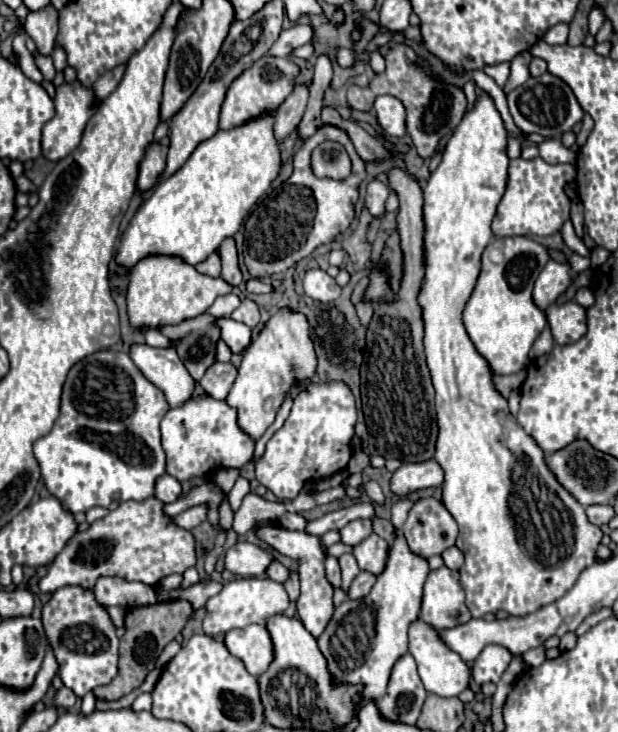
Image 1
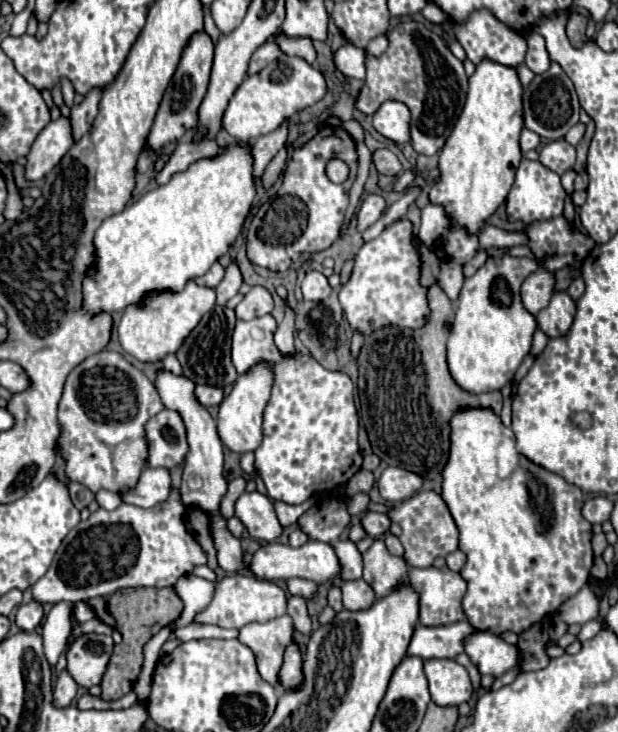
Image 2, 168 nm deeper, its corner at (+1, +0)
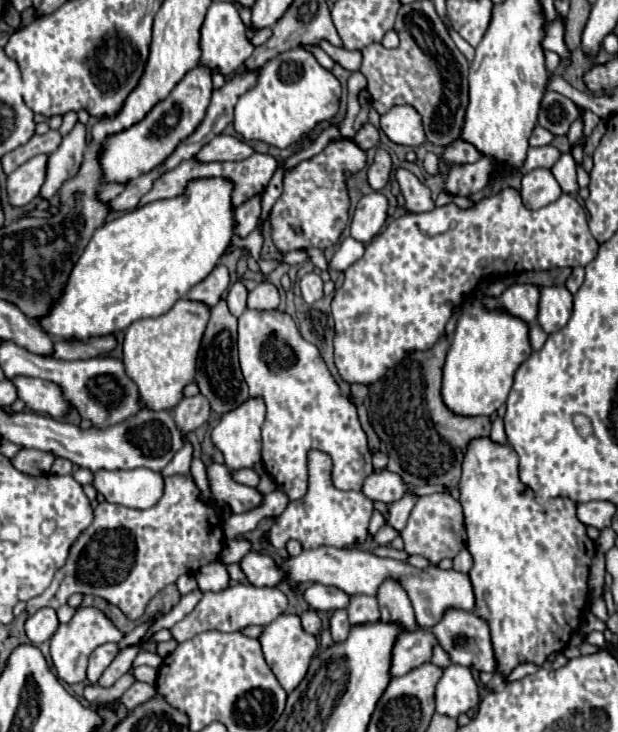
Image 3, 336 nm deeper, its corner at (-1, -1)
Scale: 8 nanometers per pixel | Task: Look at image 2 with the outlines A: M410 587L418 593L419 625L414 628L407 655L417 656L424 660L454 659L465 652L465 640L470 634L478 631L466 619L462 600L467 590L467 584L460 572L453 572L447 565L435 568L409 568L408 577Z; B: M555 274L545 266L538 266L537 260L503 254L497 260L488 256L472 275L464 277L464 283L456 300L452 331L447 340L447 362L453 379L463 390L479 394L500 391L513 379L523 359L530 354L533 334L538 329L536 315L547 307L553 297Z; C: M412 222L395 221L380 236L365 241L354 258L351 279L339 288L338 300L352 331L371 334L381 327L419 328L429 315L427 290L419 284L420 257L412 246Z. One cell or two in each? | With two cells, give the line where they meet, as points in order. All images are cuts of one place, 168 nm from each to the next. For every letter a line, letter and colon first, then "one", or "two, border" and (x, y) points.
A: two, border (466, 619), (436, 626), (419, 624)
B: two, border (538, 266), (520, 284), (521, 303), (535, 315)
C: one

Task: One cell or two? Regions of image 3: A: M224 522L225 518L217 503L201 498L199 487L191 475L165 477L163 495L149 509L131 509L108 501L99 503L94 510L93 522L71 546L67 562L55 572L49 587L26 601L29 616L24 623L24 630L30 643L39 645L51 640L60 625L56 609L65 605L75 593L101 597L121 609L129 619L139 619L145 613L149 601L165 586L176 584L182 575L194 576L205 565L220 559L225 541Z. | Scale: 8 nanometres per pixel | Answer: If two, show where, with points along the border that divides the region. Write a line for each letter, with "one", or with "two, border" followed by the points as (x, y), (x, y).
A: two, border (55, 609), (51, 606), (43, 606), (29, 615)

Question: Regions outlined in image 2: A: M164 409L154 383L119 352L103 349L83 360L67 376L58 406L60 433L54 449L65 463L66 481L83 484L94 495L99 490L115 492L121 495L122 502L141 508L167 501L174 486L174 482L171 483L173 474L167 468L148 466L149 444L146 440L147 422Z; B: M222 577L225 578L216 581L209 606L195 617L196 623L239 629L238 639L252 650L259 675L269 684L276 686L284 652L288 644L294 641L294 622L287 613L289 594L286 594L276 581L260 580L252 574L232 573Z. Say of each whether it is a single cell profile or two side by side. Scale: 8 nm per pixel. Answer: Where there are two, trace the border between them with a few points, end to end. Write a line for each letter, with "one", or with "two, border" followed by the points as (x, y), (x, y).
A: two, border (147, 464), (140, 473), (136, 484), (121, 495)
B: two, border (286, 613), (266, 621), (246, 623), (239, 629)

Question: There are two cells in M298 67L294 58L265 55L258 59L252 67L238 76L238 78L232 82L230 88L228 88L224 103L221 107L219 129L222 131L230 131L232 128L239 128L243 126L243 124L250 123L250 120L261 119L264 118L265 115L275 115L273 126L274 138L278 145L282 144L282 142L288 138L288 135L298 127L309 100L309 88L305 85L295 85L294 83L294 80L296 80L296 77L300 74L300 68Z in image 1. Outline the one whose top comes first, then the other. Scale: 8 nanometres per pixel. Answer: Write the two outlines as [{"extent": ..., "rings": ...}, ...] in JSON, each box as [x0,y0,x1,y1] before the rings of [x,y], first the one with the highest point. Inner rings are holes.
[{"extent":[219,56,300,131],"rings":[[[262,56],[252,67],[238,76],[230,88],[221,107],[219,117],[219,129],[230,131],[239,128],[250,120],[264,118],[265,115],[276,115],[284,100],[294,91],[296,77],[300,74],[300,68],[294,58],[282,58]]]},{"extent":[274,85,309,145],"rings":[[[295,85],[294,91],[284,100],[274,117],[274,138],[278,145],[282,144],[288,135],[298,127],[309,100],[309,88],[305,85]]]}]

